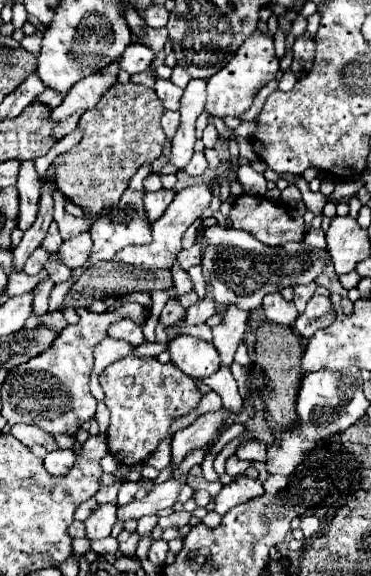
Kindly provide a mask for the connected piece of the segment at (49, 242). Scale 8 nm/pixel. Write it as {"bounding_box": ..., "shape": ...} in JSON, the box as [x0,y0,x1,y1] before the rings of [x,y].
{"bounding_box":[43,221,63,253],"shape":[[[53,221],[51,227],[49,227],[49,231],[47,231],[47,235],[45,235],[45,239],[43,239],[43,247],[45,247],[49,253],[53,253],[53,251],[59,249],[61,243],[63,243],[63,239],[61,239],[61,235],[59,235],[57,223]]]}

